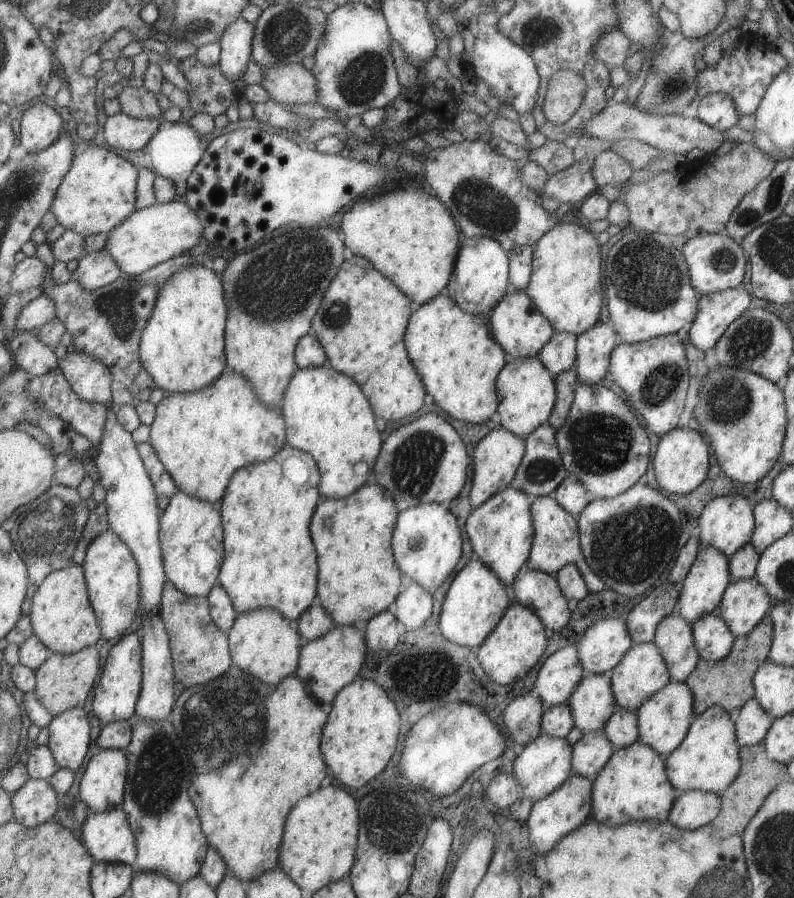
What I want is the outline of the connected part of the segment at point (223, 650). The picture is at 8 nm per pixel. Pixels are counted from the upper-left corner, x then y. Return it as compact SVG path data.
M165 578L160 598L158 614L168 636L174 680L187 688L221 676L232 665L228 634L220 631L211 620L206 597L187 596Z

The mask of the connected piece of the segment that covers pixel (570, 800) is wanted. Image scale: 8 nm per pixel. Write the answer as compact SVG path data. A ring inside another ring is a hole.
M572 774L563 784L532 804L526 824L529 833L528 844L535 855L544 856L559 839L591 818L591 791L592 782L587 780L587 777Z

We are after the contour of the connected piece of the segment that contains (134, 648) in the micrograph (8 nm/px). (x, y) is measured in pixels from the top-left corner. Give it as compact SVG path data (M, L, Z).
M138 632L122 636L108 651L105 666L101 670L99 682L93 688L92 710L94 716L104 724L126 721L134 714L134 708L140 693L142 668L141 645Z

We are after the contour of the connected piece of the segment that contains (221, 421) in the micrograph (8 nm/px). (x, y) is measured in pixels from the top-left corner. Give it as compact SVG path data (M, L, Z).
M226 369L206 387L164 396L156 404L147 442L179 491L218 505L232 472L246 464L270 459L285 445L284 418L277 409L260 403L249 381L238 372Z

